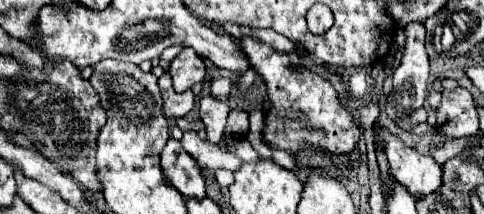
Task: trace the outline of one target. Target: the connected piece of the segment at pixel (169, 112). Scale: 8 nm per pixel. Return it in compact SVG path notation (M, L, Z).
M167 71L159 77L159 89L163 95L163 103L165 103L163 105L165 117L179 119L179 117L185 117L193 109L193 93L191 91L177 93L171 85L171 75Z

